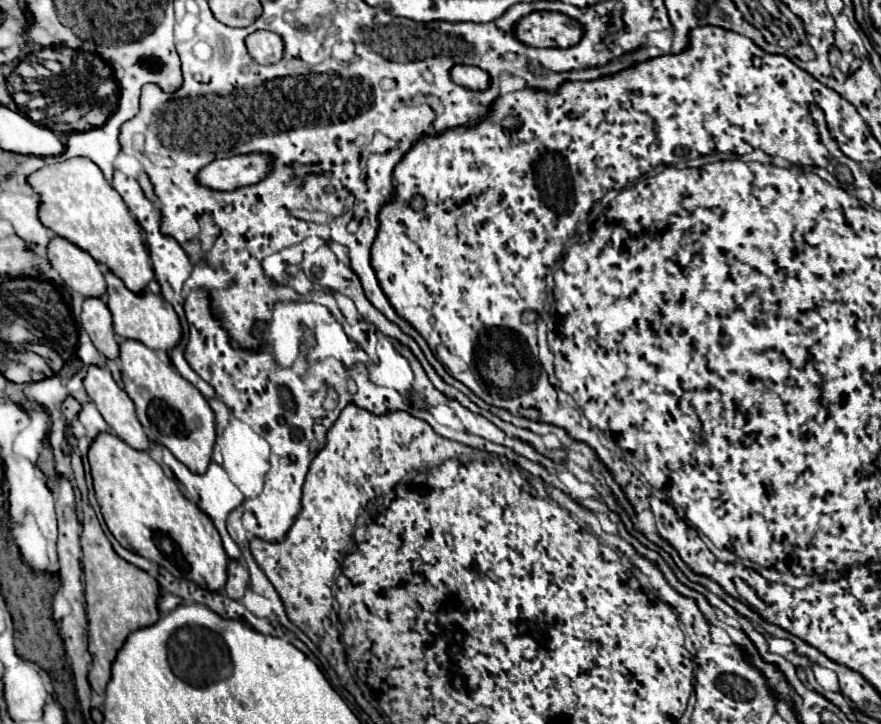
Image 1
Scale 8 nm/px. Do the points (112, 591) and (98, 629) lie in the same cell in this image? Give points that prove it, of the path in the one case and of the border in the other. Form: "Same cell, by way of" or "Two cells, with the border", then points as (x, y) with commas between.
Same cell, by way of (100, 609)

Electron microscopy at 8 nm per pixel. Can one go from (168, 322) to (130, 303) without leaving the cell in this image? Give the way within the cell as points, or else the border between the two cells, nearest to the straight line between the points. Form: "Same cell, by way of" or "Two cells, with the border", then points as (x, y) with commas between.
Same cell, by way of (149, 306)

